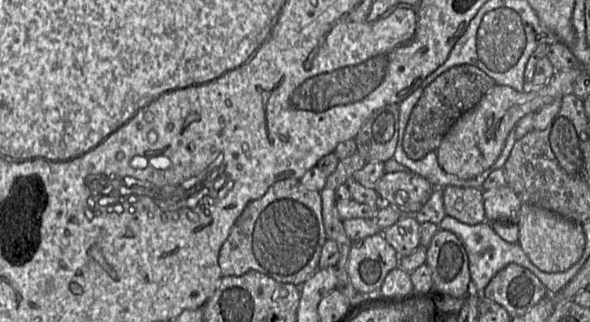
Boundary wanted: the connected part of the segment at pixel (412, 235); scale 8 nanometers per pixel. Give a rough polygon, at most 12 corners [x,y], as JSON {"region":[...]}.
{"region":[[401,216],[381,232],[401,258],[420,246],[420,223]]}

